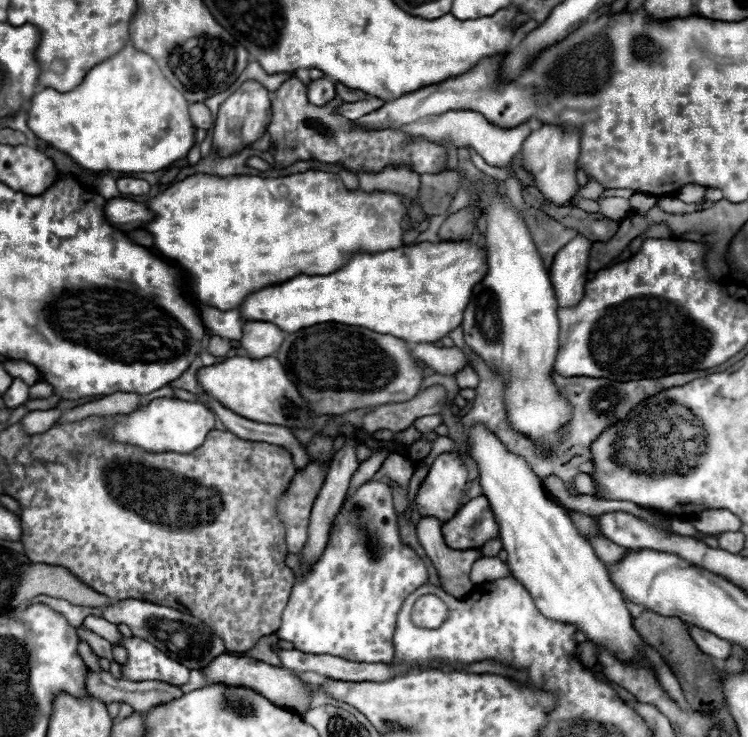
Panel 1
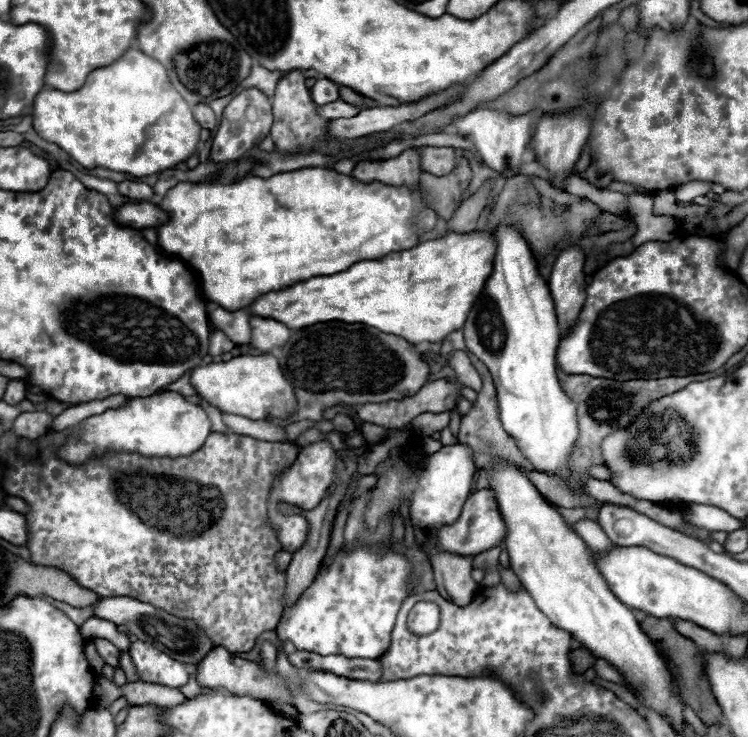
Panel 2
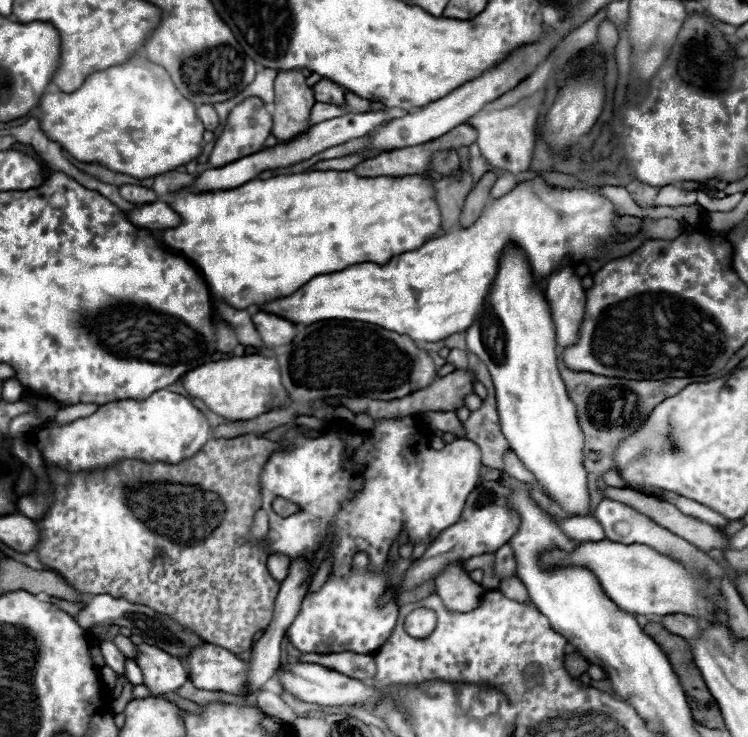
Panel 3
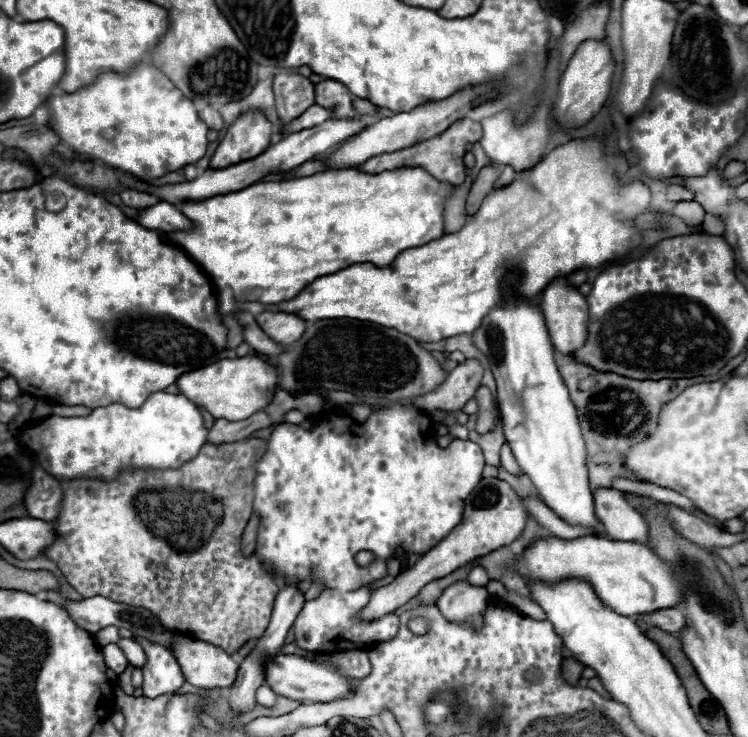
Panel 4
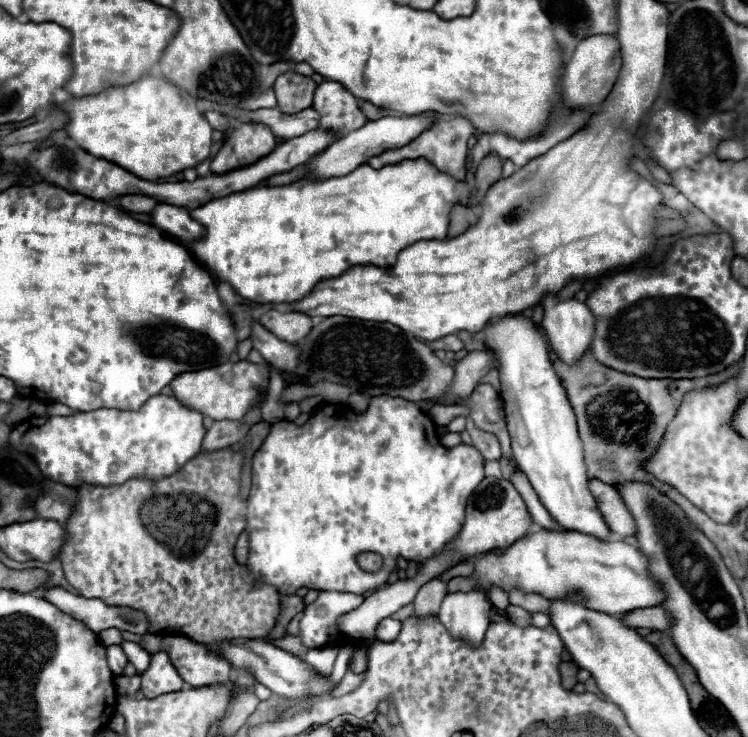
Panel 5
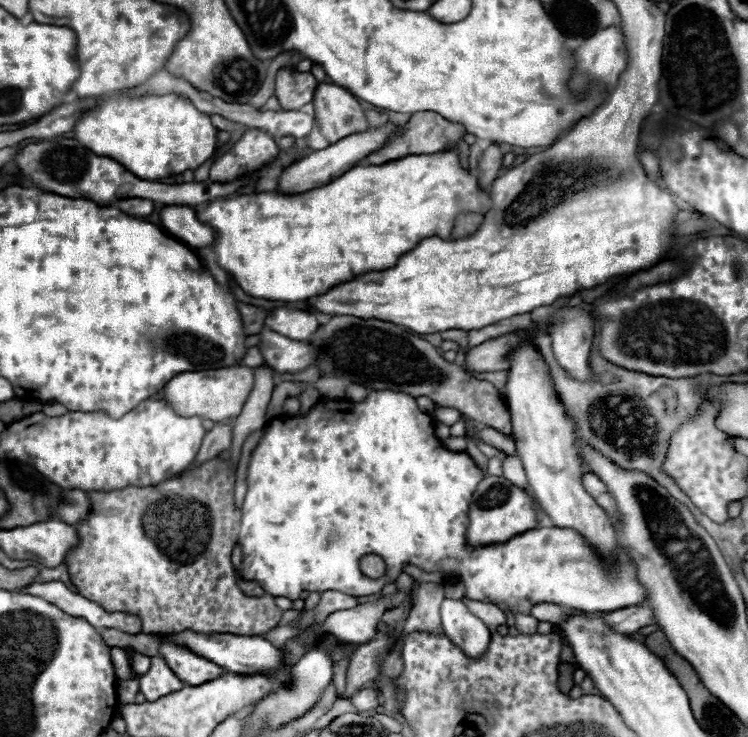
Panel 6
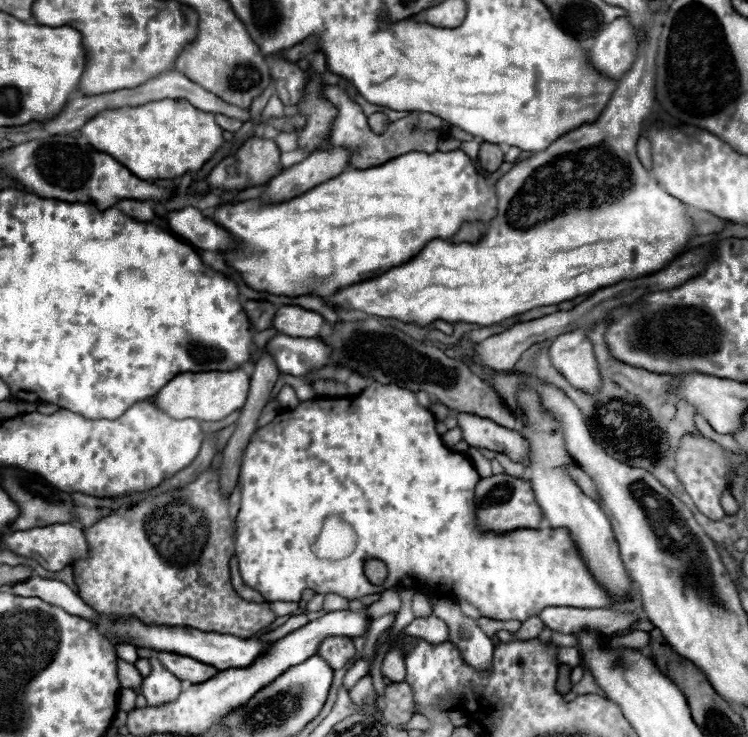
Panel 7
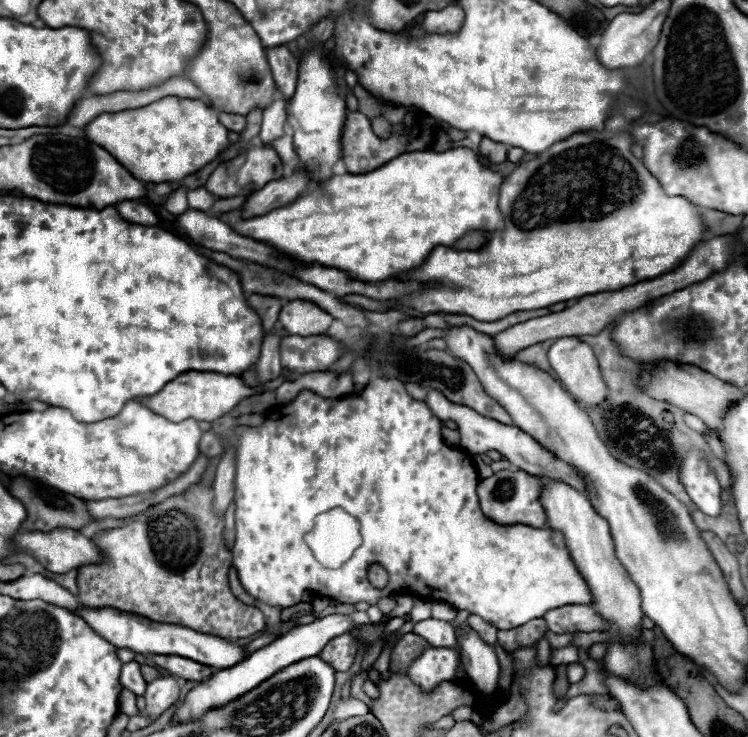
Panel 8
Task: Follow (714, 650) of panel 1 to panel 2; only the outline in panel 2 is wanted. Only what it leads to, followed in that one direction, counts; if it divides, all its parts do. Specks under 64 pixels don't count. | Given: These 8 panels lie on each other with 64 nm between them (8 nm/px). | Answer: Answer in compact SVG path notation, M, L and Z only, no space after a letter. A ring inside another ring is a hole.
M676 618L676 620L674 620L674 628L676 628L682 636L690 638L690 640L692 640L698 648L702 648L702 650L710 650L710 652L722 650L722 640L720 640L716 634L708 632L706 628L698 626L698 624L690 622L690 620L680 620L680 618Z

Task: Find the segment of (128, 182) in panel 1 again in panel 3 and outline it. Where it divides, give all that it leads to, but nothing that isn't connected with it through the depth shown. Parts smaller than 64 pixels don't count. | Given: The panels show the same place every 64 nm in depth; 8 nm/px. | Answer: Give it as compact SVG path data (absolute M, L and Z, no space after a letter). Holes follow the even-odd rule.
M132 184L120 186L120 196L122 196L126 202L132 202L132 204L152 204L152 202L158 200L158 196L156 196L150 188L132 186Z

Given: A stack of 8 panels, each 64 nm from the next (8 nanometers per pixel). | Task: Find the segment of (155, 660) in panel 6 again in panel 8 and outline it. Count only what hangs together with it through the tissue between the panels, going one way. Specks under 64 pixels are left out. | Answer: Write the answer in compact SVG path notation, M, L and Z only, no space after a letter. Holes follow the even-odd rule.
M160 676L158 680L150 682L146 688L146 714L150 714L150 718L158 718L164 710L168 710L180 694L180 686L176 682L176 678L172 676Z

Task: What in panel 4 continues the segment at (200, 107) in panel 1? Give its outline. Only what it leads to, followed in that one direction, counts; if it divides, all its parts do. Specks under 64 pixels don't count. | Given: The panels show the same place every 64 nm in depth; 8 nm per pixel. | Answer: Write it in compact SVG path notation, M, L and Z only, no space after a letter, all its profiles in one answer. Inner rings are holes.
M206 106L206 108L200 112L200 118L202 118L202 120L208 124L208 128L212 128L212 130L222 130L222 128L224 128L222 116L220 116L218 110L212 108L212 106Z

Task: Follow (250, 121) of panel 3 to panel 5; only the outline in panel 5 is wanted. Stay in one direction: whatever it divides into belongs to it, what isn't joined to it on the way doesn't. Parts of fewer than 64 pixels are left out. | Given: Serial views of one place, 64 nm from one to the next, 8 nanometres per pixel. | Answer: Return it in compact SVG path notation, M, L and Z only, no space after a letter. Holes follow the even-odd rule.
M244 124L226 138L216 158L210 162L212 174L226 174L242 166L250 166L274 152L276 138L264 124Z

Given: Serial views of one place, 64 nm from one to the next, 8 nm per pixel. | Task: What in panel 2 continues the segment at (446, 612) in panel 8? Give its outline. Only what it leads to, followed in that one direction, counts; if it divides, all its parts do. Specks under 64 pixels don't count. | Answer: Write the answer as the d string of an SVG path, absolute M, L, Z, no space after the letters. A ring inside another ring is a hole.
M428 534L426 552L432 560L436 590L448 602L456 606L468 606L474 600L478 584L472 580L472 556L454 556L454 554L436 554L432 552L436 544L436 534Z

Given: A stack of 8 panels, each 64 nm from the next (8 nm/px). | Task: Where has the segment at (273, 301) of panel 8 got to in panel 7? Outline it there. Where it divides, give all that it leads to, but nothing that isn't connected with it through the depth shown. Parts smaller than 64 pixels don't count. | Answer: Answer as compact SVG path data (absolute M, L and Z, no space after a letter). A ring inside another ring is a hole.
M246 300L244 302L244 310L246 314L250 316L254 328L260 332L260 330L266 330L272 326L272 320L274 320L274 314L276 314L276 306L270 304L270 302L254 302L254 300Z

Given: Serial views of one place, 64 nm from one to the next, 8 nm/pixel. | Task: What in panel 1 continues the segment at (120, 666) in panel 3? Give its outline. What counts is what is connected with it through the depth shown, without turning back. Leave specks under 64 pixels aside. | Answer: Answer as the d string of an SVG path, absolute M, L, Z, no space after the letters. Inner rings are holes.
M84 626L78 628L78 636L80 636L80 640L88 642L90 648L94 650L94 654L98 654L100 658L106 658L106 660L110 660L110 662L114 660L114 656L112 656L112 644L110 644L108 640L104 640L104 638L100 638L98 634L86 630Z

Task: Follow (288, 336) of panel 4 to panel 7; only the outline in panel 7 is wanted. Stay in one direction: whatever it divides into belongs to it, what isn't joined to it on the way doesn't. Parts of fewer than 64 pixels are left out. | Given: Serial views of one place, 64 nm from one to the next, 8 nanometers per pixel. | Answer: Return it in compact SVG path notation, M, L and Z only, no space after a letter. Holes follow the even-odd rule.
M282 306L274 316L274 328L278 328L286 336L294 338L314 338L320 334L326 320L312 310L304 310L300 306Z

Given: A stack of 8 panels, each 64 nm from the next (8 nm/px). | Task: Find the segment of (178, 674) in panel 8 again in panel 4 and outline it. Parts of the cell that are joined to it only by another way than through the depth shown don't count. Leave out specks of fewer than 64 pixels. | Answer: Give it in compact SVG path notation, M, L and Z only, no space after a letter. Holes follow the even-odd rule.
M174 638L172 654L186 682L192 686L206 690L228 688L238 676L238 664L232 660L232 656L208 642Z

